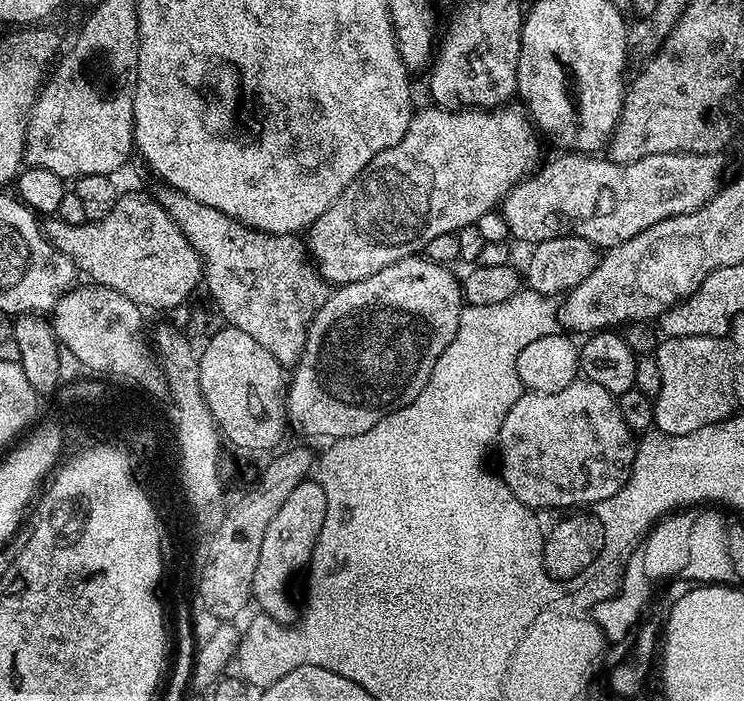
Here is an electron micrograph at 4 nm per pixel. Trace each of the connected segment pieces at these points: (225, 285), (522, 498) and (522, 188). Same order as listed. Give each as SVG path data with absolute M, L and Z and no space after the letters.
M160 186L154 198L200 255L202 280L224 315L225 325L254 338L286 370L295 369L306 346L312 319L326 306L330 285L320 274L307 243L296 234L263 232L190 198L176 188Z
M578 378L573 384L566 386L566 390L558 390L554 394L525 391L518 398L518 402L514 402L514 406L510 406L510 414L506 414L498 437L498 452L500 448L498 475L500 479L506 482L506 486L510 486L514 498L518 498L518 502L522 502L527 508L533 510L541 510L540 508L568 508L564 510L576 510L579 509L576 508L579 504L598 506L602 501L610 499L614 494L618 494L618 490L622 490L622 486L630 478L632 467L634 466L634 458L636 457L637 443L637 437L630 430L630 426L626 426L626 418L622 418L619 399L612 396L606 390L602 390L602 386L598 386L598 382L590 382L589 380Z
M565 151L545 168L543 165L531 176L521 180L504 197L502 215L508 223L508 235L513 241L525 240L528 246L541 244L543 240L550 238L577 236L586 238L586 242L601 250L613 248L666 218L690 214L706 206L706 202L720 193L725 179L722 157L720 152L667 152L650 154L650 158L638 158L638 162L614 164L596 154Z

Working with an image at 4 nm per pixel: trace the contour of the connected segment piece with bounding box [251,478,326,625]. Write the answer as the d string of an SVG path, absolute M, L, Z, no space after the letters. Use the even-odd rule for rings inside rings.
M312 478L306 479L290 493L290 498L279 507L278 514L270 521L263 535L258 566L253 574L251 599L265 616L274 618L277 624L291 625L297 619L298 608L292 605L288 587L296 575L303 573L312 561L312 551L318 534L322 534L322 522L326 522L326 490Z

